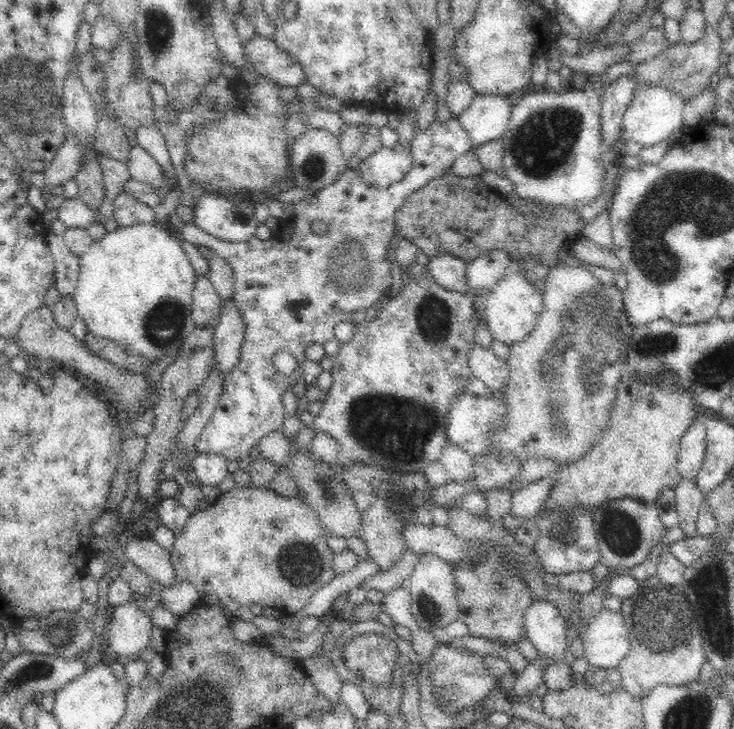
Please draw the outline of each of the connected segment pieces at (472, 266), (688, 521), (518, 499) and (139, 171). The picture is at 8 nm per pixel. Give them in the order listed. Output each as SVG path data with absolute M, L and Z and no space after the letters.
M500 249L466 262L468 281L472 285L471 294L480 288L490 288L495 280L514 267L515 258L515 252Z
M680 477L676 488L670 491L675 497L676 510L678 514L678 527L686 538L699 536L696 522L702 502L705 501L705 494L694 482L688 482Z
M542 478L538 482L532 482L526 490L512 496L512 511L514 517L530 518L550 498L554 482L552 478Z
M140 145L130 148L130 162L128 162L127 167L132 179L147 184L156 192L162 192L163 168Z

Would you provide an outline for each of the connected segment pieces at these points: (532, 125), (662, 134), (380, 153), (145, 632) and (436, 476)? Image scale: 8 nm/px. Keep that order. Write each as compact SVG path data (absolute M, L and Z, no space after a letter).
M601 75L594 78L590 84L580 90L571 90L567 87L563 87L563 92L556 94L555 91L546 88L531 88L514 99L515 102L511 108L512 112L510 114L509 124L503 132L502 141L504 141L504 166L505 170L507 170L506 177L512 181L514 192L516 192L520 198L536 199L544 203L550 203L550 205L570 205L580 210L584 205L593 202L594 198L600 194L604 168L607 164L600 158L603 155L601 152L600 140L600 112L604 90L608 88L608 84L611 84L611 82L612 80L609 80L607 76Z
M650 86L635 90L635 96L627 108L621 138L623 143L634 142L642 148L652 148L678 135L682 125L683 100L676 93L662 86Z
M409 145L396 146L396 148L383 146L357 166L364 186L378 191L388 190L390 186L402 181L410 169Z
M133 598L128 604L110 608L110 616L105 630L106 644L130 664L138 662L140 654L151 646L153 626L150 618L136 609Z
M447 445L440 458L424 469L424 480L432 489L447 482L462 482L469 479L474 467L474 458L456 446Z

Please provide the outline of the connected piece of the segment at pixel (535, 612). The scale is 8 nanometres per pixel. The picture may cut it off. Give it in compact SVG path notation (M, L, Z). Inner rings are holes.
M539 600L526 609L523 620L524 636L536 646L540 655L560 660L562 652L568 649L566 625L566 619L556 603Z

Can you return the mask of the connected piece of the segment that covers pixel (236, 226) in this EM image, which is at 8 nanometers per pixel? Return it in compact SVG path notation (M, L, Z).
M202 194L193 206L195 222L208 236L228 244L242 244L255 236L259 222L250 200Z

